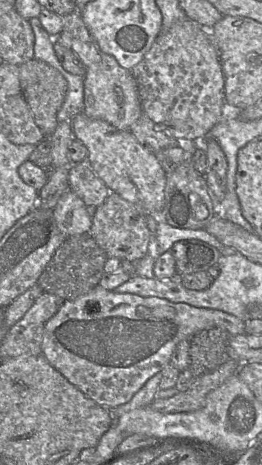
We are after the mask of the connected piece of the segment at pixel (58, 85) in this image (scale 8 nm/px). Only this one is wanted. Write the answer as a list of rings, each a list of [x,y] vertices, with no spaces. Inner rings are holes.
[[[36,58],[19,66],[19,79],[36,125],[45,136],[52,135],[67,93],[66,79],[58,70]]]

